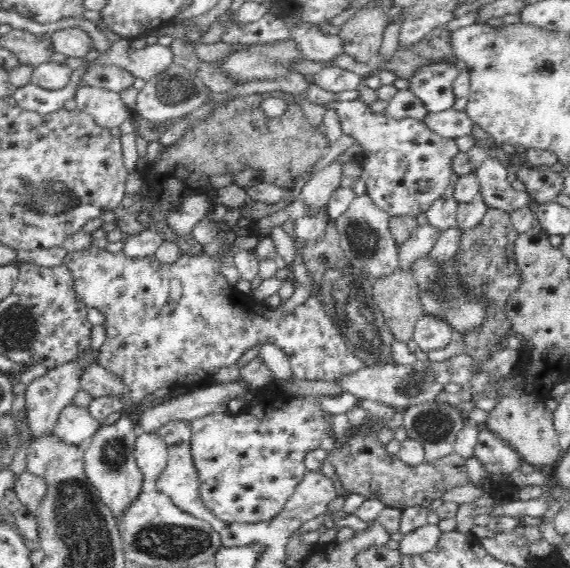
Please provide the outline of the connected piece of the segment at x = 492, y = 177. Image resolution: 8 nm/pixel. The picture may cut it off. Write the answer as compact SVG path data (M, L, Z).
M493 158L486 159L476 175L479 180L480 195L488 208L498 209L508 214L528 207L531 196L527 191L518 192L508 184L508 169Z

